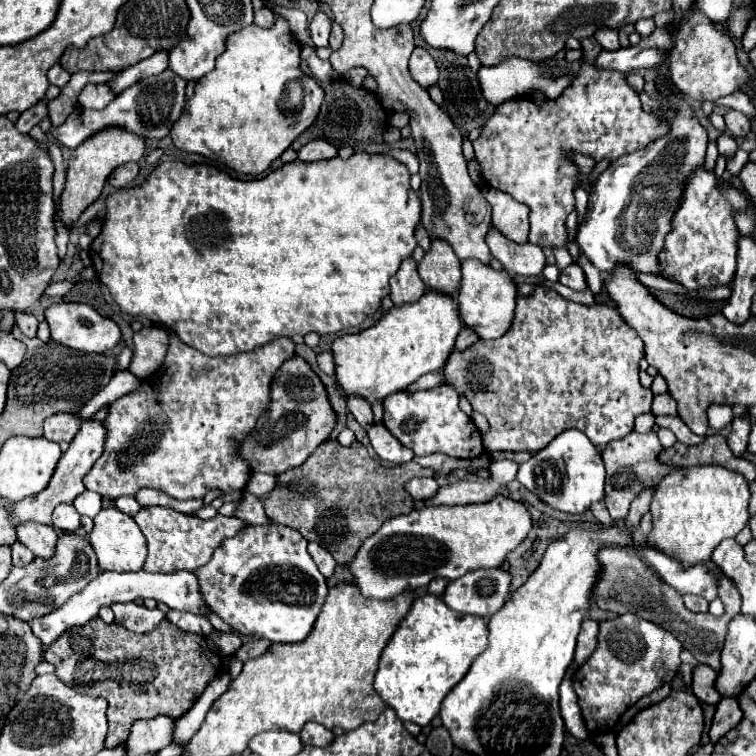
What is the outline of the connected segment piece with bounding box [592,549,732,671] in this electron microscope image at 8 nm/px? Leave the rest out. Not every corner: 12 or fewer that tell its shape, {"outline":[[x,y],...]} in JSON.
{"outline":[[622,549],[600,551],[600,609],[668,629],[720,671],[732,617],[692,613]]}

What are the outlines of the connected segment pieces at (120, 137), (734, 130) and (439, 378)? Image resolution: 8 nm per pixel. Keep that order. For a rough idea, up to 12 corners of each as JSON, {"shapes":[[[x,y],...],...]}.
{"shapes":[[[106,127],[68,161],[62,221],[100,197],[108,175],[146,157],[146,139]],[[740,111],[724,115],[726,129],[734,137],[750,131],[750,121]],[[442,369],[414,381],[408,391],[438,387],[444,381]]]}

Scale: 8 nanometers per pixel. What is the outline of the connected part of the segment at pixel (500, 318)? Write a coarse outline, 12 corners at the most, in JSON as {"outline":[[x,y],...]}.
{"outline":[[476,259],[462,261],[462,321],[480,339],[502,337],[518,281]]}

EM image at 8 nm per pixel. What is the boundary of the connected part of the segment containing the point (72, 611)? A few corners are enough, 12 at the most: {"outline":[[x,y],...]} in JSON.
{"outline":[[100,573],[60,609],[30,621],[50,645],[112,603],[156,599],[204,615],[198,579],[176,573]]}

